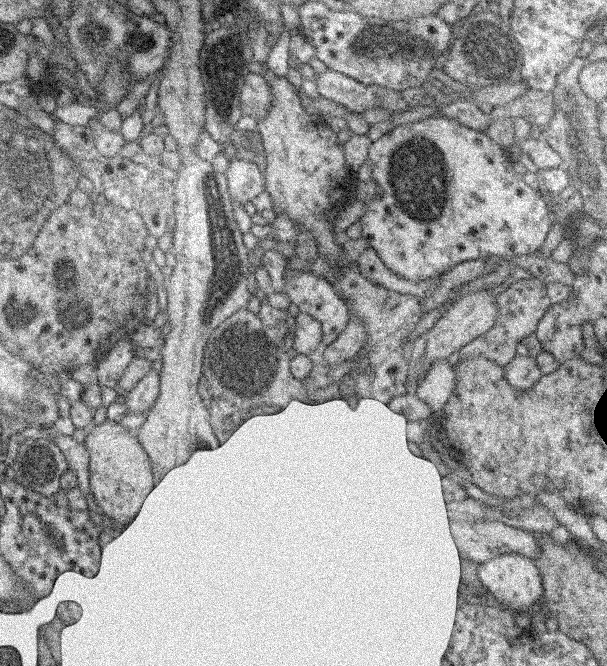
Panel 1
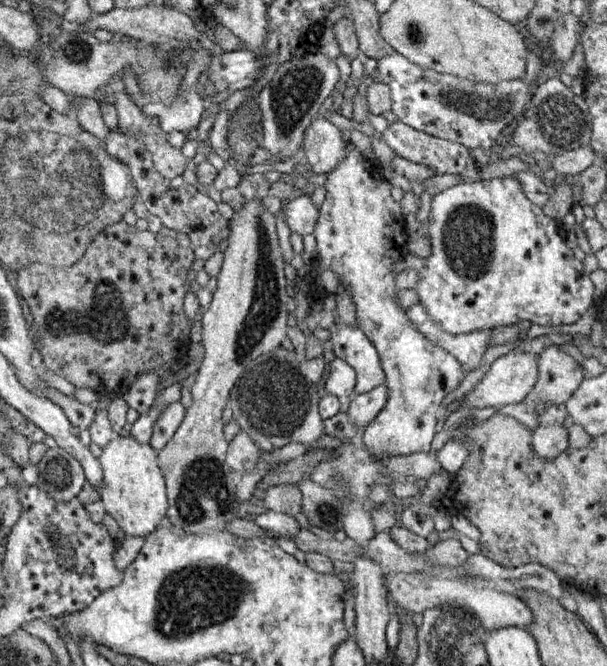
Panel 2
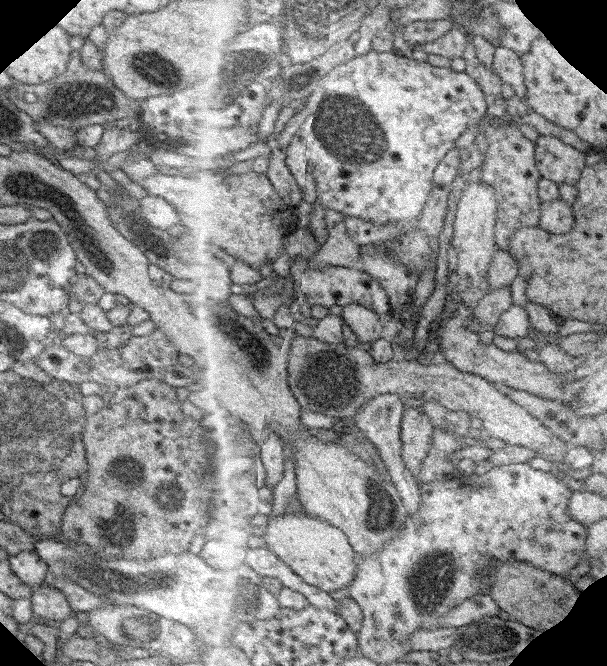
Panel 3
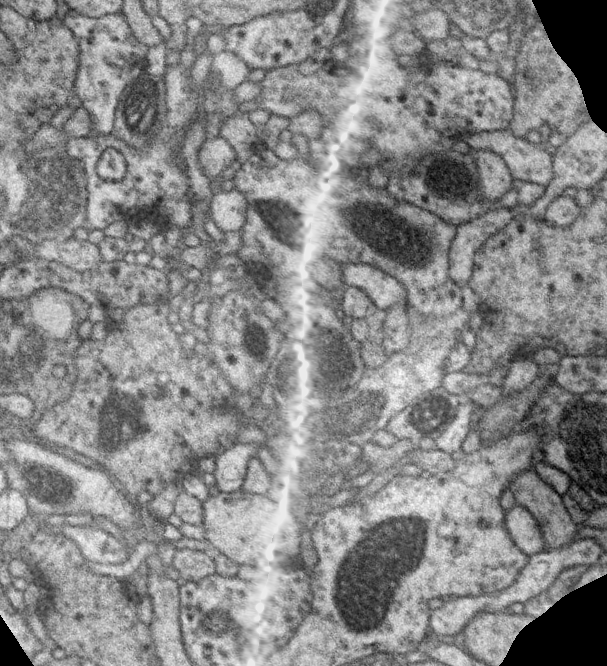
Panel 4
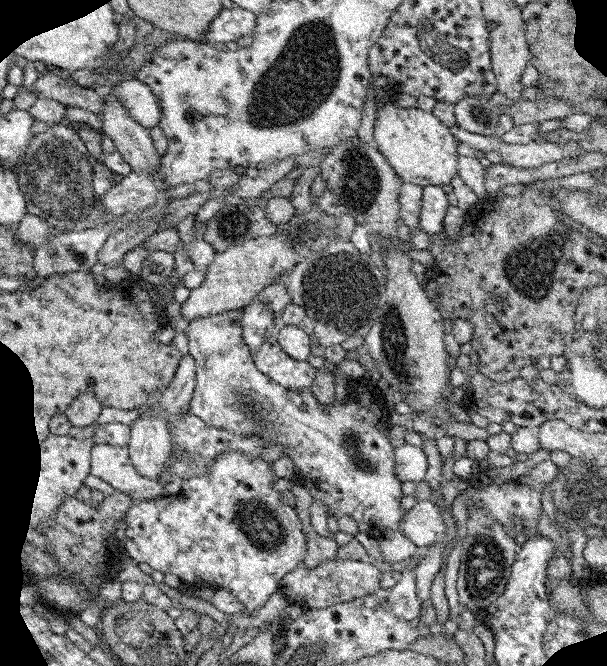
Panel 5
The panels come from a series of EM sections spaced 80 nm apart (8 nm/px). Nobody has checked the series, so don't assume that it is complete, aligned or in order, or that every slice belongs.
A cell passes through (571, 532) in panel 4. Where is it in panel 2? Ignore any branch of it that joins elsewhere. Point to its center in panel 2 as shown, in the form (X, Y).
(372, 611)

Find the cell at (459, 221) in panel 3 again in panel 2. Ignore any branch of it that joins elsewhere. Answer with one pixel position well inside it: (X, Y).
(512, 377)

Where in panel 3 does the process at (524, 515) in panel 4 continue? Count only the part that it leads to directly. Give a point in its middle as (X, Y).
(586, 506)

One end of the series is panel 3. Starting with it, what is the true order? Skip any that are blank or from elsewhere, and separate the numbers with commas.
3, 1, 2, 5, 4

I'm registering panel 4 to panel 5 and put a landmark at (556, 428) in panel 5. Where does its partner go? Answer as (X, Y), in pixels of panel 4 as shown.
(83, 263)

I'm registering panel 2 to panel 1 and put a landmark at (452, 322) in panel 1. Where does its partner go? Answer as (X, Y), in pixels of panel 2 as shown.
(483, 386)

